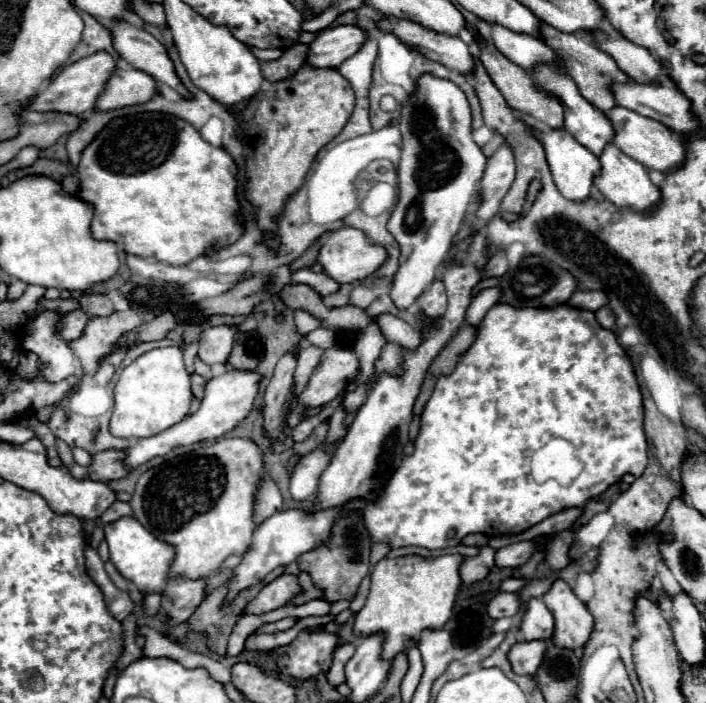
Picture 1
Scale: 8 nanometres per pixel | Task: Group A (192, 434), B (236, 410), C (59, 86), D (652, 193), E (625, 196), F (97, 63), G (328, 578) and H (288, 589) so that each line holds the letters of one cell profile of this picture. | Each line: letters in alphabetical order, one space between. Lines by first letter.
A B
C F
D E
G
H

